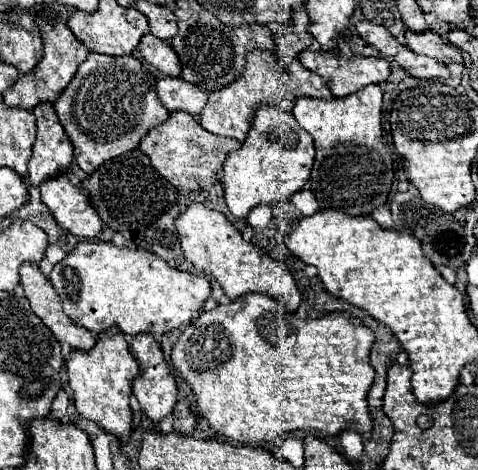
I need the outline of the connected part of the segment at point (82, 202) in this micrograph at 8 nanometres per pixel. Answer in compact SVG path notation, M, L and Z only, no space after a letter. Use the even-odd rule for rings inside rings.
M64 171L62 175L54 177L54 179L48 179L40 185L40 193L42 193L42 201L44 205L50 209L50 213L54 215L56 223L70 231L74 237L80 237L80 239L96 239L102 231L102 221L100 217L96 215L96 211L92 209L92 203L88 201L90 197L84 193L82 189L82 183L78 177L74 177L70 171Z

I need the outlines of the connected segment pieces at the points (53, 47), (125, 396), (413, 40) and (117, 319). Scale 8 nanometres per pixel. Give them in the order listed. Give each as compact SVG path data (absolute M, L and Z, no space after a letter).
M60 3L54 5L36 5L32 11L32 17L40 29L42 41L44 41L44 55L34 73L22 75L12 89L4 91L4 103L8 107L20 107L26 111L32 111L40 103L54 103L62 91L68 87L72 77L78 71L78 65L86 59L88 51L84 51L84 45L70 33L68 29L68 9Z
M104 333L98 337L90 351L72 351L66 361L70 387L74 391L74 407L80 417L96 423L102 431L114 435L120 441L128 441L132 431L130 395L132 383L138 377L138 363L130 353L130 345L120 333Z
M406 31L406 45L418 53L418 55L426 55L426 57L432 57L440 63L446 63L446 61L454 61L454 63L462 63L462 55L456 47L450 47L448 43L444 43L440 39L440 35L432 33L432 31L426 31L426 33L410 33Z
M100 241L78 243L78 247L72 253L68 253L60 263L56 263L50 281L62 299L64 313L72 321L84 325L94 337L98 337L102 331L110 327L116 327L120 333L130 337L138 333L150 333L154 337L160 337L172 329L182 329L192 319L192 315L198 309L202 309L204 301L210 297L212 291L206 277L172 269L164 259L156 257L150 251L116 247L112 243Z

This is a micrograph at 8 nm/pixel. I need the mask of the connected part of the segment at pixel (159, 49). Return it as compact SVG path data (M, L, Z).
M146 33L138 45L138 51L160 73L164 73L168 77L180 77L180 61L178 61L174 49L170 47L170 43L160 41L152 33Z

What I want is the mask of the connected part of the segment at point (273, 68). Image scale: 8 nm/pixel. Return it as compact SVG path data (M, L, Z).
M256 49L256 51L248 53L246 69L244 69L242 77L236 79L236 83L220 89L216 93L210 93L208 103L204 107L204 113L200 113L200 117L198 117L198 123L214 135L232 137L242 143L246 139L246 133L252 127L254 113L260 105L272 103L284 111L292 111L296 99L300 99L300 97L318 97L324 101L334 99L330 89L326 87L326 81L320 75L310 73L298 61L294 61L290 65L290 69L284 69L278 65L278 61L272 53L264 53L264 51Z

